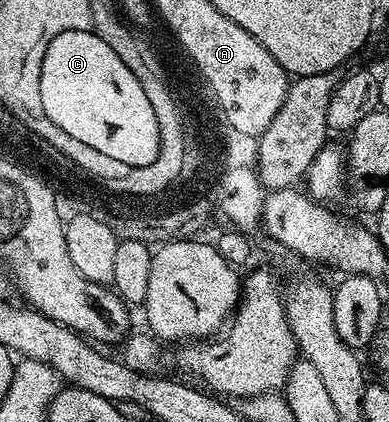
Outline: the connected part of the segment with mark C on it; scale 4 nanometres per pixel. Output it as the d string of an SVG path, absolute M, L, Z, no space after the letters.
M92 30L62 31L48 45L40 69L38 106L52 114L56 110L55 129L69 130L84 148L102 148L106 156L121 157L134 164L150 165L159 148L158 120L142 84L131 66L118 60L116 50L106 44Z

